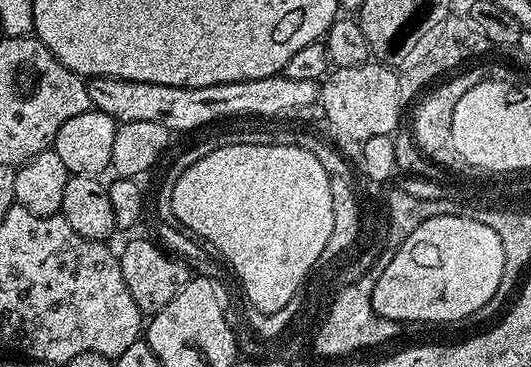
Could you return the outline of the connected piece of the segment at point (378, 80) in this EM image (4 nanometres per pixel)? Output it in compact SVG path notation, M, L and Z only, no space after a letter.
M368 62L352 68L335 68L322 81L322 104L328 122L356 142L377 138L377 134L392 135L400 127L399 115L405 108L405 101L398 90L396 69L378 62Z

